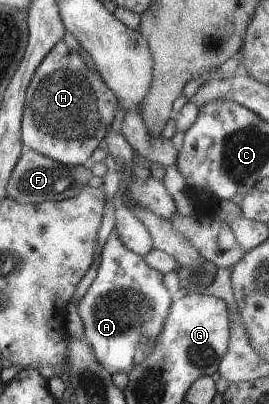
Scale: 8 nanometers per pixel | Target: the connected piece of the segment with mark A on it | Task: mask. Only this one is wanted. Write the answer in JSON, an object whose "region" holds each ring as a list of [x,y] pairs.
{"region":[[[115,229],[101,251],[101,264],[94,283],[88,288],[86,295],[77,305],[79,315],[85,327],[85,340],[93,349],[96,361],[110,375],[126,372],[150,355],[159,342],[165,319],[174,301],[170,291],[164,286],[163,273],[151,268],[141,255],[130,251],[118,238]]]}

